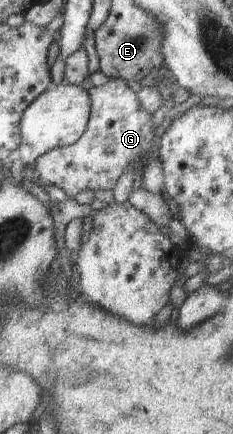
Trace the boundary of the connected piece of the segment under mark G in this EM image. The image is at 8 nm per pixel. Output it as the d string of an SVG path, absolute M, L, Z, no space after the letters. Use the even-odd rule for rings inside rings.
M111 79L89 91L93 106L85 134L71 146L59 147L40 156L22 175L38 178L38 184L57 186L70 198L83 190L115 190L127 168L145 160L145 188L155 194L165 194L166 180L156 144L156 124L151 113L143 108L138 93L125 84L125 79Z

